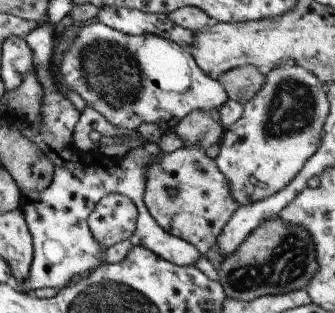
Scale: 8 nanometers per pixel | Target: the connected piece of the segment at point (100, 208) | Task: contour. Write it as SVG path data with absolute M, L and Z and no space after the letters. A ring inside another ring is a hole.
M110 194L96 204L87 222L96 241L108 247L132 237L137 207L129 197Z

